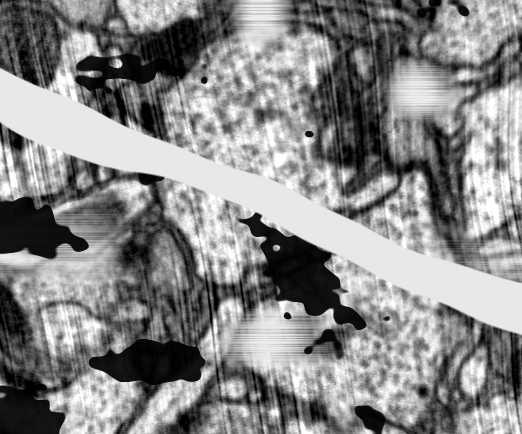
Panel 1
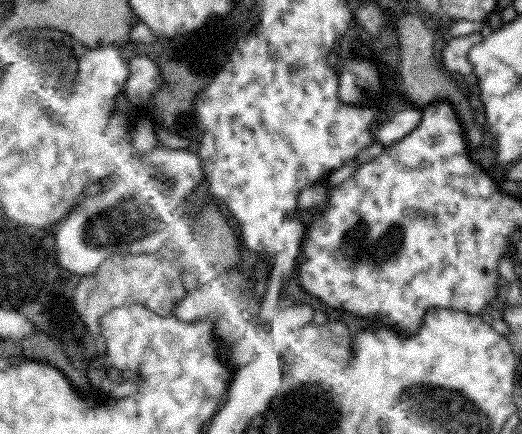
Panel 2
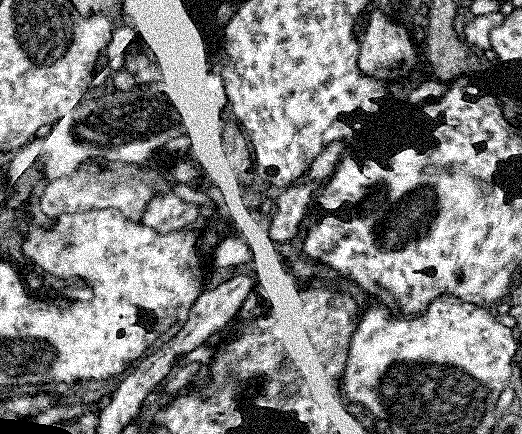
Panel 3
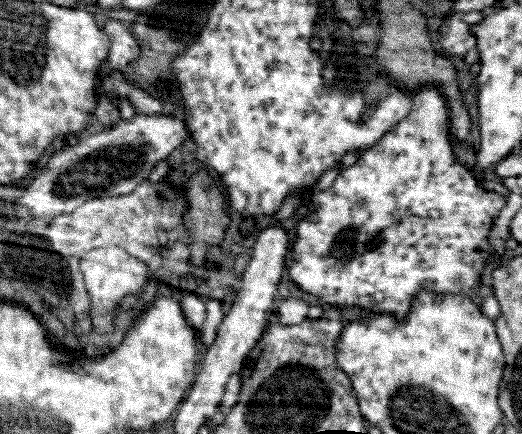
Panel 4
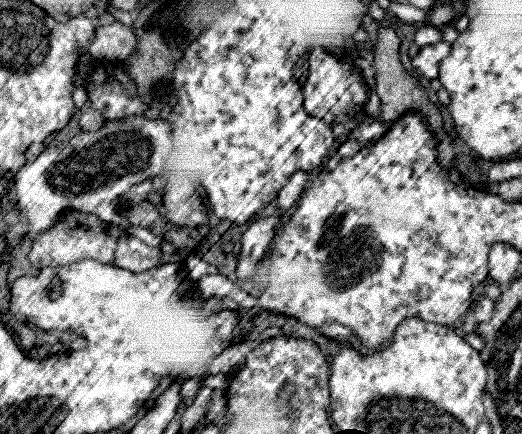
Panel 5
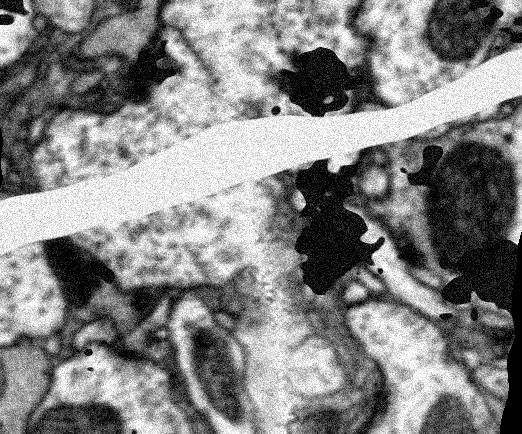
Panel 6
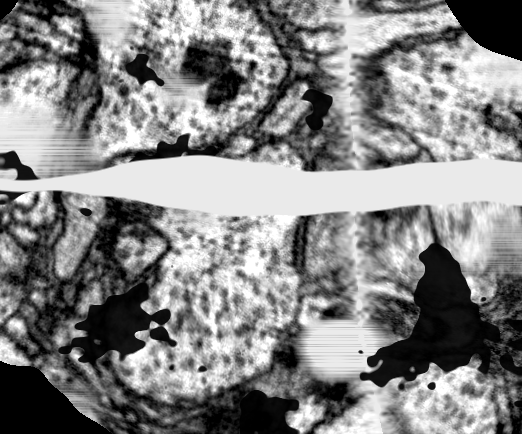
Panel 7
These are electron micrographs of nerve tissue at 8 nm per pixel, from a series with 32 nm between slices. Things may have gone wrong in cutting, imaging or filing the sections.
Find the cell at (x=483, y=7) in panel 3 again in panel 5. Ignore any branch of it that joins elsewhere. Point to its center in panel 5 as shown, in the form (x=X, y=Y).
(x=427, y=35)

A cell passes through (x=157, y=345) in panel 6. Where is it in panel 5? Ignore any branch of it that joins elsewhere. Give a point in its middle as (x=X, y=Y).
(x=91, y=121)

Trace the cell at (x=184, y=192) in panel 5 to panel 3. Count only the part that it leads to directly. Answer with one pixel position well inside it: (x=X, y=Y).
(x=235, y=160)

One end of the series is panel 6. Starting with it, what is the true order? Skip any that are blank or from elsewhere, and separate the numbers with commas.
6, 4, 1, 2, 7, 3, 5

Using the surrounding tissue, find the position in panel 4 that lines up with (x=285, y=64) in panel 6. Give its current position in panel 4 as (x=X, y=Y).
(x=366, y=235)

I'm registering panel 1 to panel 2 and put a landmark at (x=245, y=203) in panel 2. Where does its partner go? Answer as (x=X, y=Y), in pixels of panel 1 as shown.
(x=196, y=228)

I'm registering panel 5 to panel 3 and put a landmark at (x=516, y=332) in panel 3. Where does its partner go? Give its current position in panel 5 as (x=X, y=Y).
(x=482, y=353)

